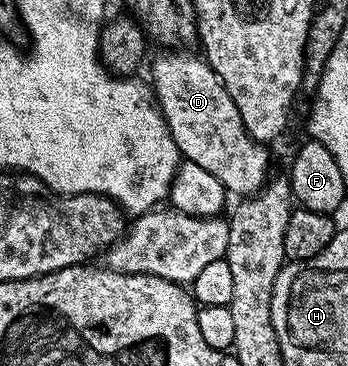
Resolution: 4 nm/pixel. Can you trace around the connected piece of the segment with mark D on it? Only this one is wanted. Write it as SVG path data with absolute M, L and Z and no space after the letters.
M168 49L152 63L151 90L164 116L176 148L187 162L202 165L222 181L225 192L237 191L240 197L253 196L270 178L268 150L252 139L242 125L238 105L226 93L226 85L199 54L183 55L183 50Z

